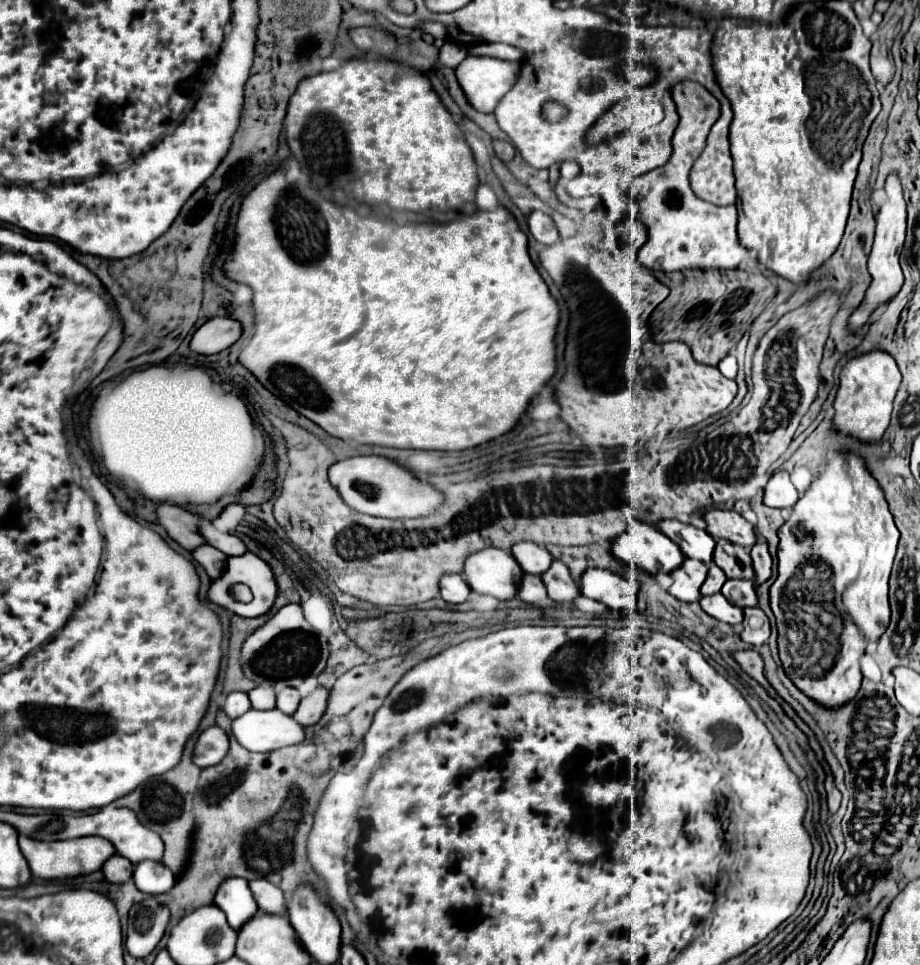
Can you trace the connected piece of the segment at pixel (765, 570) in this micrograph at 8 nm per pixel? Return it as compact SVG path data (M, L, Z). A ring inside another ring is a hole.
M753 545L751 559L753 559L753 569L755 569L755 585L759 587L771 577L771 555L767 551L767 545Z

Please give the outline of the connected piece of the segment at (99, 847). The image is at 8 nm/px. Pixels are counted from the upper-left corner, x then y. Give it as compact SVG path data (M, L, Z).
M21 835L19 847L21 847L21 853L25 853L25 859L29 861L31 873L43 881L89 875L93 871L99 871L103 867L103 863L109 857L113 857L113 853L115 853L113 843L109 843L107 839L101 839L101 837L79 837L79 839L69 839L69 841L37 843L37 841Z

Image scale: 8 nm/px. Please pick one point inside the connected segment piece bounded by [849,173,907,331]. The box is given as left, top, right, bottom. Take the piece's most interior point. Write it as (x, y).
(884, 267)

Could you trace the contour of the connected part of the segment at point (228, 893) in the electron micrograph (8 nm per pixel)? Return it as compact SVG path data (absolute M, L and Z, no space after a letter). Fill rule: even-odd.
M227 879L225 883L221 883L215 895L215 905L225 911L227 921L235 931L239 931L259 911L245 879Z

